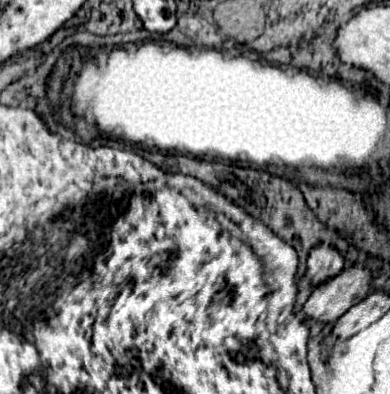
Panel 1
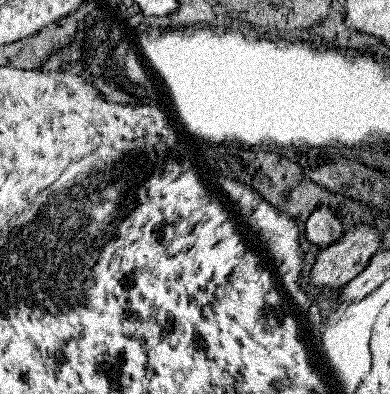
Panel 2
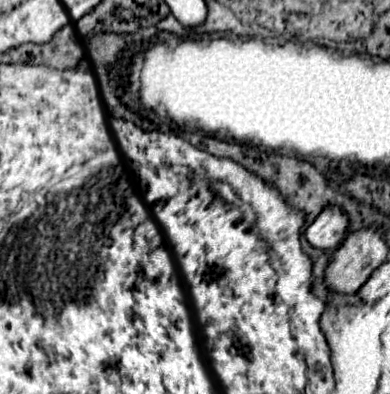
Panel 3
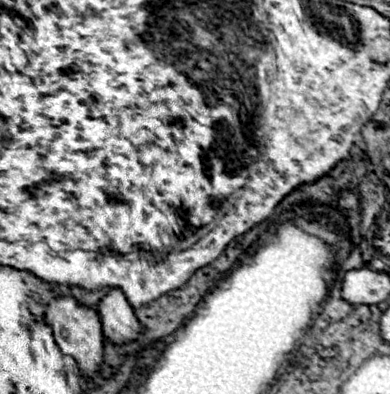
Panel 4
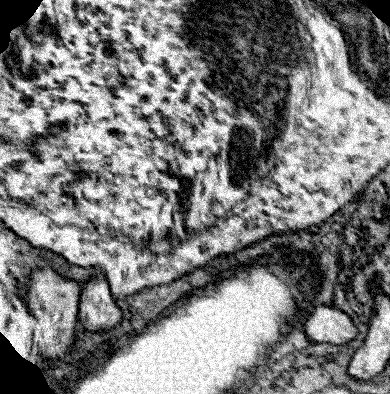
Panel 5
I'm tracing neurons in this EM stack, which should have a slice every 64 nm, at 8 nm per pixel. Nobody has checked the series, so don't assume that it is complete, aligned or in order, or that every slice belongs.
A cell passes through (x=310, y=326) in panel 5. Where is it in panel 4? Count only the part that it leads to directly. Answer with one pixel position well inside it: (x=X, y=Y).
(x=361, y=285)

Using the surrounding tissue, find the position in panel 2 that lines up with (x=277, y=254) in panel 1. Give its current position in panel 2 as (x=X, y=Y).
(x=277, y=232)

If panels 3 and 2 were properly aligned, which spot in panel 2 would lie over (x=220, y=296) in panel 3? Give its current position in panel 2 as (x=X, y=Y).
(x=253, y=266)

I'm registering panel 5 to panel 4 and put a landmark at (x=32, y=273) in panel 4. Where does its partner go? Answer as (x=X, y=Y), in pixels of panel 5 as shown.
(x=18, y=232)

